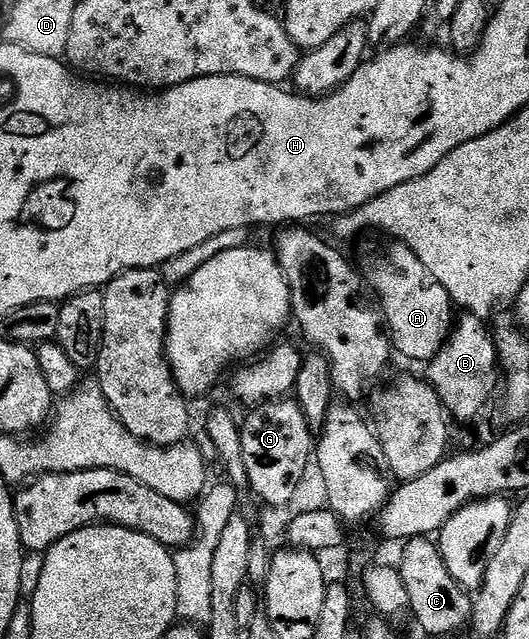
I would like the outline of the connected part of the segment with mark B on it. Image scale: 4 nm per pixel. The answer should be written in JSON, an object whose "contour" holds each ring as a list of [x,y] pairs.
{"contour":[[[461,314],[455,320],[440,352],[427,360],[427,382],[432,384],[444,410],[453,420],[461,419],[462,422],[468,423],[471,419],[478,418],[487,409],[492,394],[495,391],[497,394],[498,384],[502,379],[498,370],[498,343],[495,338],[488,336],[488,326],[489,324],[477,315]]]}

